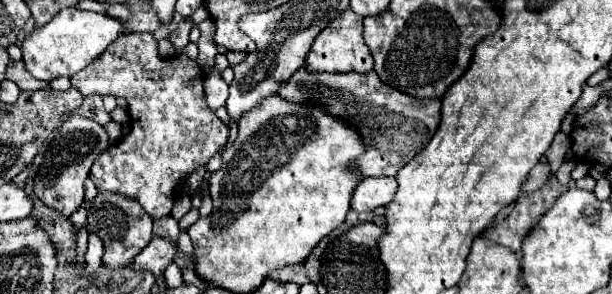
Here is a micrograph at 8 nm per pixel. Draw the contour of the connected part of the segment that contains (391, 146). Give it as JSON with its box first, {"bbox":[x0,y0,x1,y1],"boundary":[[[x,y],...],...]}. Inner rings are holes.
{"bbox":[281,67,441,177],"boundary":[[[305,67],[281,85],[281,97],[299,103],[299,95],[309,95],[325,107],[327,113],[349,119],[363,135],[367,151],[357,159],[363,177],[395,175],[407,165],[435,135],[441,121],[439,99],[413,99],[385,83],[375,71],[369,73],[307,73]]]}

